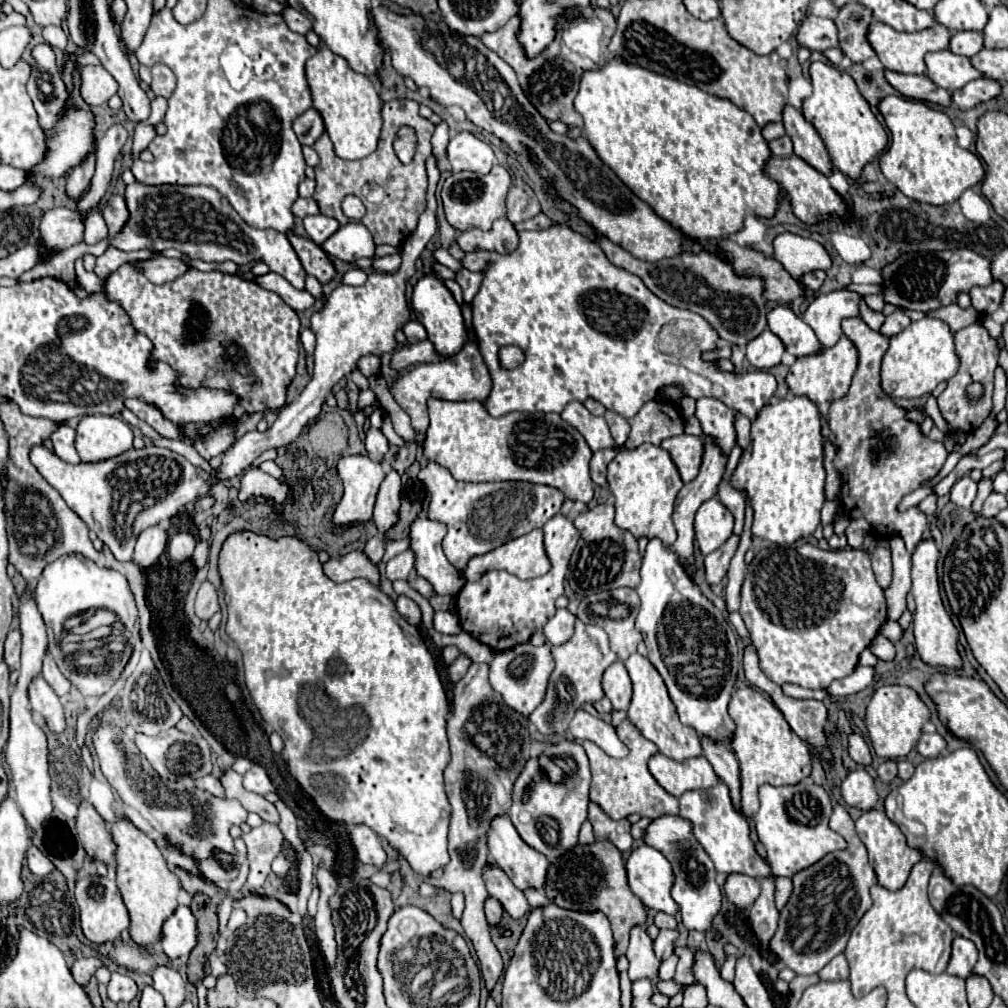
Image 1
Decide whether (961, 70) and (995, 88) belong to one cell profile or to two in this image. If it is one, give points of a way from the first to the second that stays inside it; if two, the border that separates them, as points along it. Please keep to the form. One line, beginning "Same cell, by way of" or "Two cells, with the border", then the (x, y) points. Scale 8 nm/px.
Two cells, with the border (952, 94), (953, 91), (961, 89), (961, 87), (964, 87), (965, 85), (967, 85), (967, 83), (970, 83), (975, 79), (980, 79), (982, 76)

